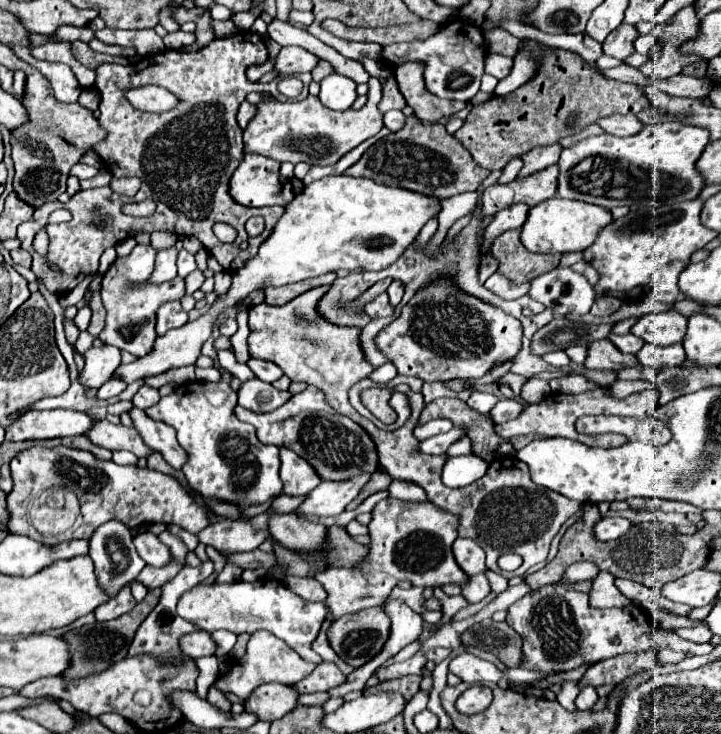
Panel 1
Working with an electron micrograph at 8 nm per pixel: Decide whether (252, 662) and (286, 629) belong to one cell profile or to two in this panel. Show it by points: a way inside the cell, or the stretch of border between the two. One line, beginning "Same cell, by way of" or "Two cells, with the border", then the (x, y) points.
Two cells, with the border (250, 635), (252, 632), (256, 632), (256, 630), (268, 630), (268, 632), (286, 642), (304, 660), (315, 665)

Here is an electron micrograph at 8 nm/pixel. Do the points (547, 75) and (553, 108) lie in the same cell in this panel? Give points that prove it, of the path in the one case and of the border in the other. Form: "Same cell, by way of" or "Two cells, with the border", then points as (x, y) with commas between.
Same cell, by way of (546, 93)

